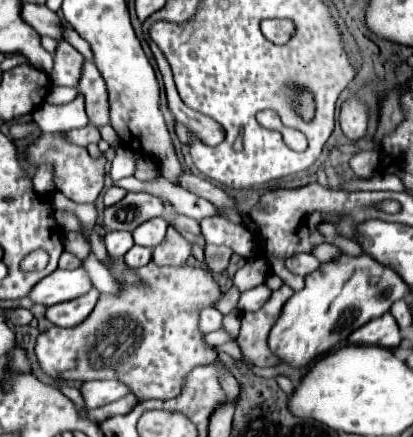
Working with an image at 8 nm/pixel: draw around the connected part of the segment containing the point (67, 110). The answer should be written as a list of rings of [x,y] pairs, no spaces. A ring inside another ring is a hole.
[[[79,94],[73,102],[53,106],[43,102],[35,112],[33,120],[39,124],[43,132],[67,132],[73,128],[87,126],[87,114],[83,108],[83,96]]]

